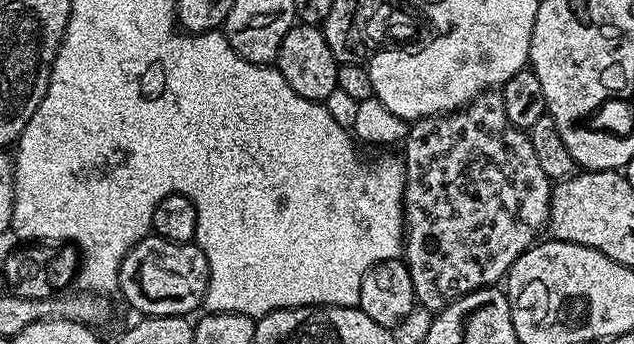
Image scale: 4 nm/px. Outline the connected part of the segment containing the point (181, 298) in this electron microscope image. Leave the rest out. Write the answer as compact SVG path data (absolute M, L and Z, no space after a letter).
M156 235L145 237L139 243L135 243L135 247L131 247L131 251L127 251L127 255L119 267L119 279L117 280L120 296L125 296L126 303L131 308L138 309L138 314L146 317L183 317L196 314L198 312L196 309L202 308L208 286L207 257L203 255L200 245L171 243Z

